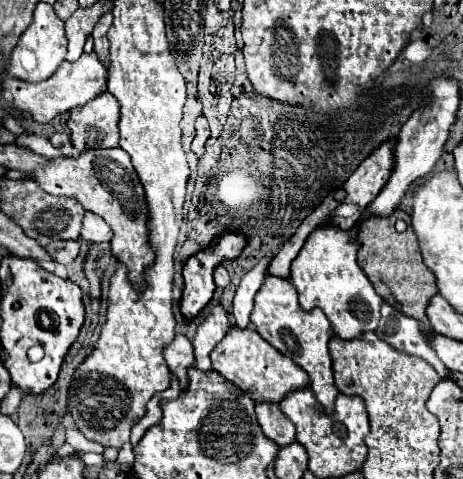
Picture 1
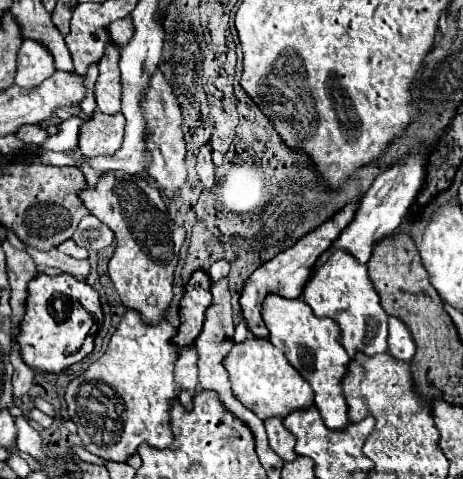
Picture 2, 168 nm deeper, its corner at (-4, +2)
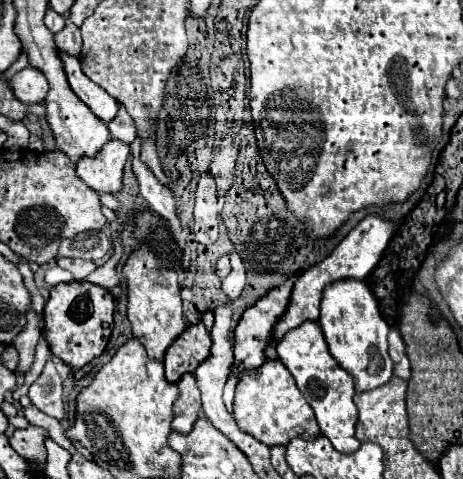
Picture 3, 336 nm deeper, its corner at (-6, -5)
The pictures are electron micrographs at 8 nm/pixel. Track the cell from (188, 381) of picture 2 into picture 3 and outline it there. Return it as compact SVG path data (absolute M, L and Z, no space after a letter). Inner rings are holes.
M185 374L179 382L179 398L173 406L173 422L171 428L175 432L187 434L193 430L195 420L201 416L201 400L199 400L199 388L195 384L193 374Z

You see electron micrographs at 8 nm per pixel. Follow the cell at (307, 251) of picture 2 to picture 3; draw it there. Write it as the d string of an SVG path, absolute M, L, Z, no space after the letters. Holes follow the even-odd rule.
M291 280L291 284L283 284L283 288L275 288L271 290L267 296L263 296L263 300L259 300L259 304L251 306L245 310L245 314L241 316L241 322L235 328L235 338L233 338L233 370L237 370L239 374L247 372L247 370L255 370L265 362L265 346L271 342L271 330L275 326L275 322L279 322L279 318L283 316L287 304L289 304L289 294L293 288L295 280Z

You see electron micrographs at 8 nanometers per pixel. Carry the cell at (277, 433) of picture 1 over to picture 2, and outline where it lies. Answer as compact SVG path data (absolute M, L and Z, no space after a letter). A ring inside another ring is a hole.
M269 417L265 421L265 429L267 429L271 449L279 457L283 457L283 461L293 461L293 457L295 457L295 437L283 425L283 419L281 417Z

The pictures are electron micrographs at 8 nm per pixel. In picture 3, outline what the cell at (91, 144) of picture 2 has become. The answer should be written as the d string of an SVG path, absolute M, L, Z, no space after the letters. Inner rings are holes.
M111 140L103 146L103 152L99 156L77 162L77 176L97 194L115 194L123 186L121 178L127 156L129 156L127 144Z

